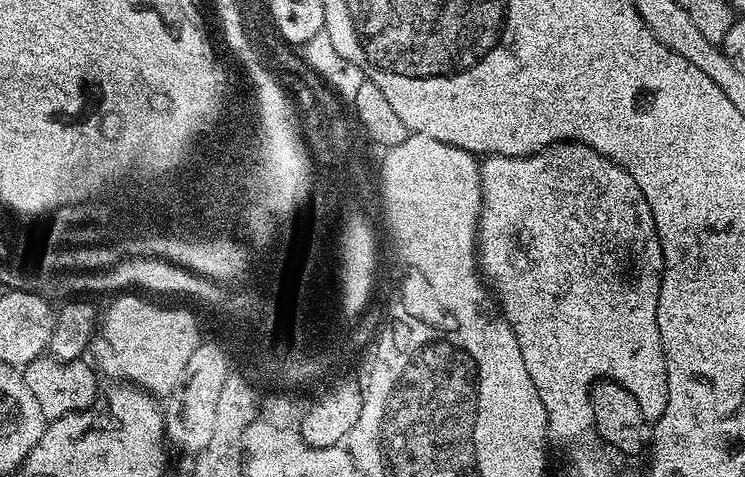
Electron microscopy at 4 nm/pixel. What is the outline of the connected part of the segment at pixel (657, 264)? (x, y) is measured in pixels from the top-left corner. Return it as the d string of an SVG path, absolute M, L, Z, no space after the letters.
M561 142L551 144L533 156L485 155L480 164L480 195L482 207L478 225L478 264L490 284L492 279L491 287L494 292L496 287L495 295L498 297L502 315L518 338L518 350L522 350L522 362L526 362L526 370L530 370L530 378L534 378L538 398L542 398L542 406L546 406L549 433L553 428L564 428L564 432L580 432L580 428L584 428L584 390L602 379L627 385L630 382L628 380L635 378L636 372L645 368L648 371L648 385L643 388L640 384L632 384L630 389L633 395L640 398L645 396L643 394L645 392L656 402L665 400L668 396L668 375L664 365L664 347L658 330L658 294L660 277L664 271L664 255L652 211L642 190L638 190L638 182L634 182L632 175L610 158L598 154L598 150L590 146Z

